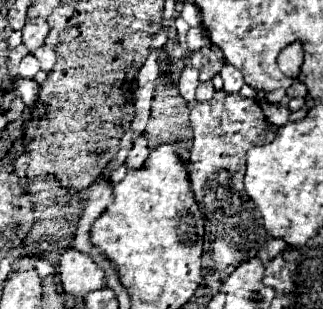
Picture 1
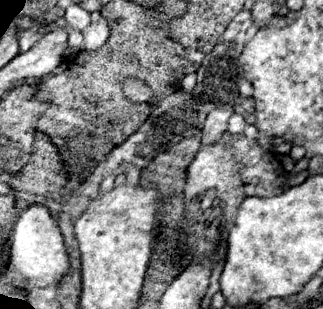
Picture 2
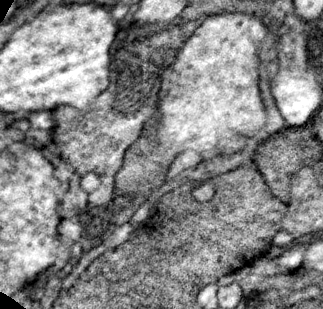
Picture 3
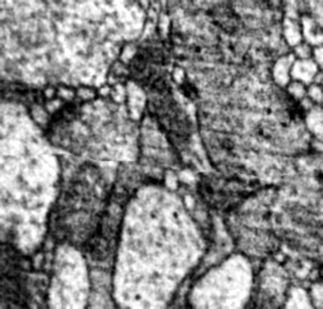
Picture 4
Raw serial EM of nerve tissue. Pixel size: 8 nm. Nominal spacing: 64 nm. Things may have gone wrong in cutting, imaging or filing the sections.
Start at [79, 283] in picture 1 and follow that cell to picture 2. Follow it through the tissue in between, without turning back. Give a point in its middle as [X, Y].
[39, 259]

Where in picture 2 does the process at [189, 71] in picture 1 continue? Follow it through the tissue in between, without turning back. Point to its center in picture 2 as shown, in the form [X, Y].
[217, 121]

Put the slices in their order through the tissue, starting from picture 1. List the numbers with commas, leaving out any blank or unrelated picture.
1, 3, 4, 2

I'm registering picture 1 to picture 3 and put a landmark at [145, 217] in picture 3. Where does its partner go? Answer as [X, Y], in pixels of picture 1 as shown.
[141, 93]

